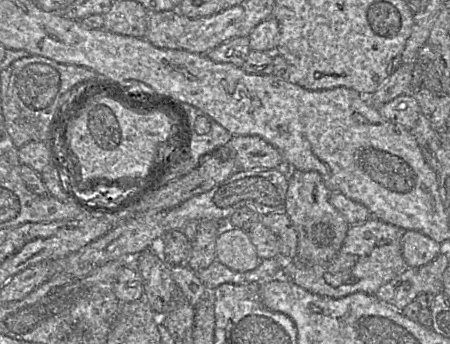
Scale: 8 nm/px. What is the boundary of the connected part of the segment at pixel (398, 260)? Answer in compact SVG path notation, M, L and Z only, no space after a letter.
M369 218L361 224L351 225L343 244L335 257L319 265L304 265L295 260L282 260L282 276L303 289L334 299L364 292L375 294L384 284L406 270L407 265L401 251L401 236L404 230Z

